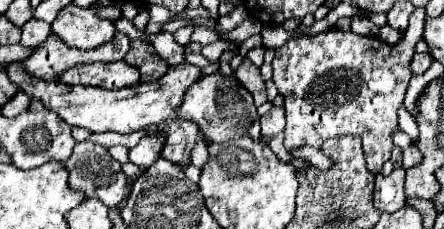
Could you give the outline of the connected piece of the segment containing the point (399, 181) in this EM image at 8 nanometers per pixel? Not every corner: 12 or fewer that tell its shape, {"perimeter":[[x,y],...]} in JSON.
{"perimeter":[[404,170],[376,175],[374,206],[396,212],[406,204]]}

